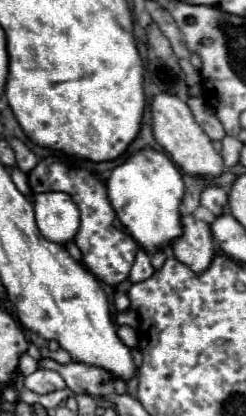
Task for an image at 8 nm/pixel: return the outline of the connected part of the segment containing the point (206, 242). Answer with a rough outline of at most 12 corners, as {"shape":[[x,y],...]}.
{"shape":[[182,217],[178,261],[202,273],[216,255],[210,225]]}

